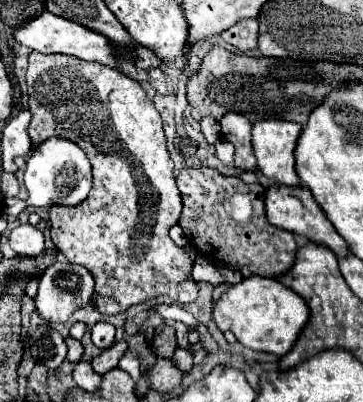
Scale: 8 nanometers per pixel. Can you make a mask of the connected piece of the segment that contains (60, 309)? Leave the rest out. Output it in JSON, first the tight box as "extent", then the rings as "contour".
{"extent":[35,261,95,323],"contour":[[[57,261],[45,269],[45,273],[39,279],[39,291],[35,297],[35,311],[43,319],[43,323],[65,323],[67,317],[79,309],[81,305],[85,307],[95,291],[95,281],[91,273],[81,267],[81,265],[71,265],[65,261]]]}

